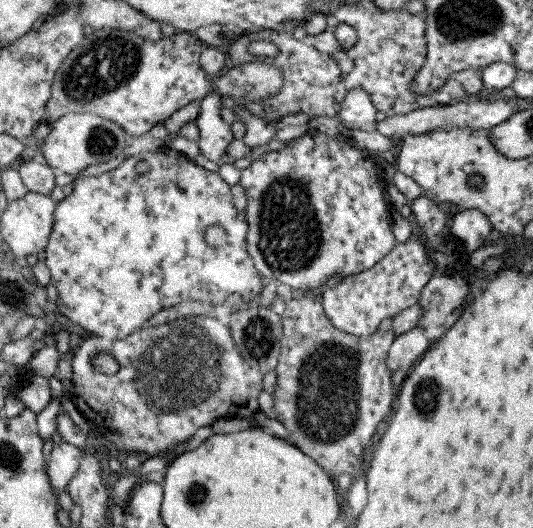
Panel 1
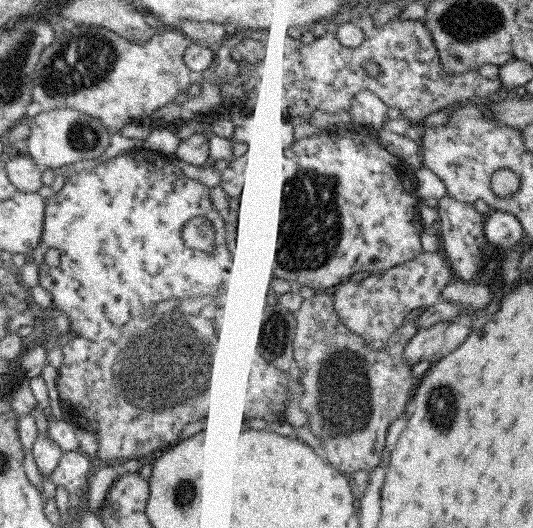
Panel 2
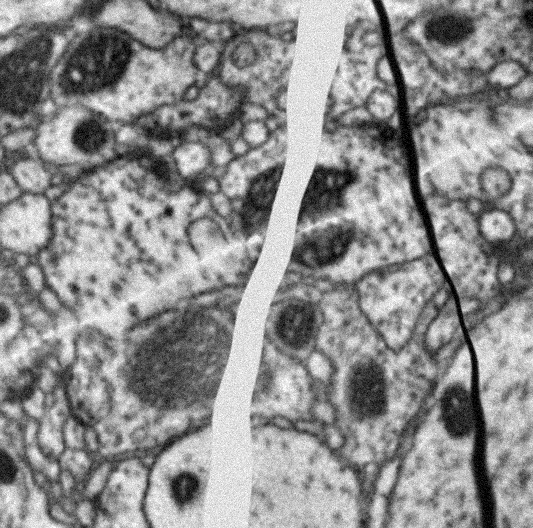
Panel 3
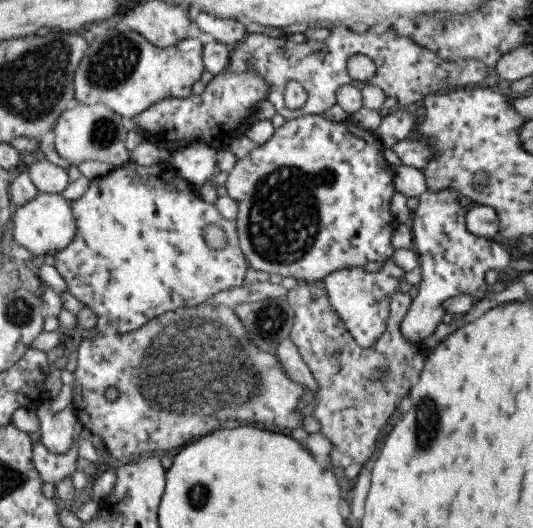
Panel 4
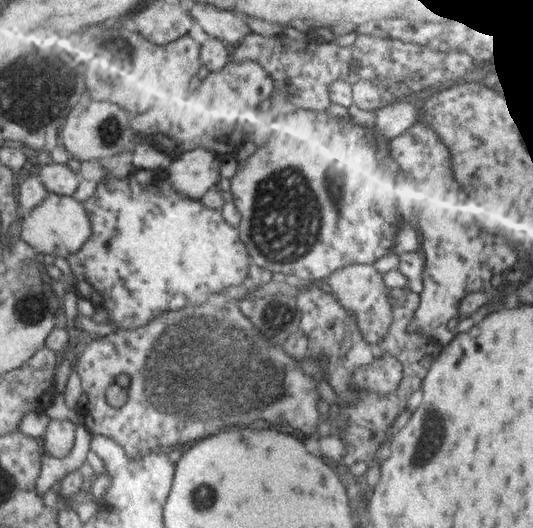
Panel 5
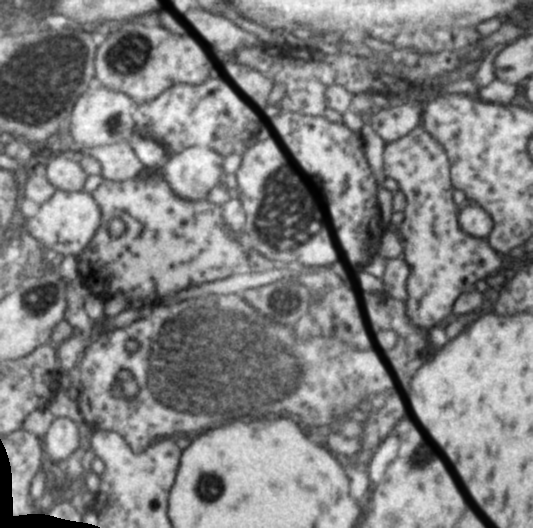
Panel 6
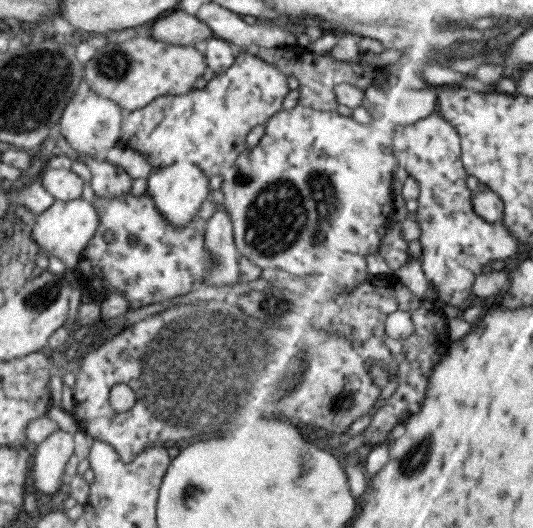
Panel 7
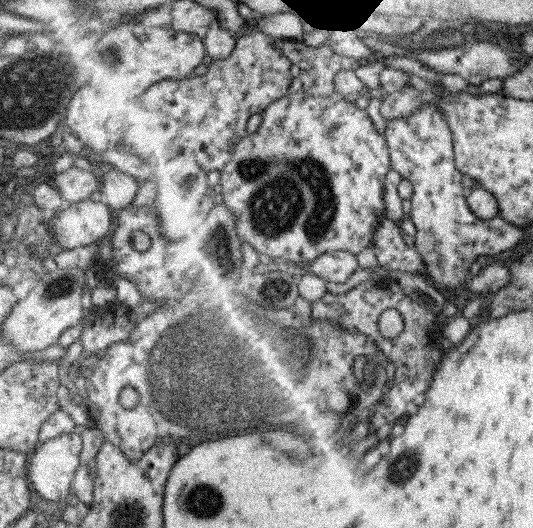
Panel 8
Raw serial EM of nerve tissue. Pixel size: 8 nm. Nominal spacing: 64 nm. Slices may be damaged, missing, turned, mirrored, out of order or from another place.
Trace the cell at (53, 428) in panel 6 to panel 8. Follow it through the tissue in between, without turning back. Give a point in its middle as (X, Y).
(51, 466)

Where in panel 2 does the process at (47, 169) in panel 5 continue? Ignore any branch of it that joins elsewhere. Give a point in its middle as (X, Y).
(24, 174)

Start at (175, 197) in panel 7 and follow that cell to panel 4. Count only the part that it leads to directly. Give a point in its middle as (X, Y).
(196, 164)

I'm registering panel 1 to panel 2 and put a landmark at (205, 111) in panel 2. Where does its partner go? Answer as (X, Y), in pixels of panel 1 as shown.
(218, 112)

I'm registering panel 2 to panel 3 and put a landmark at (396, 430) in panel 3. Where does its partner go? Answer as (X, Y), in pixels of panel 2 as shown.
(382, 435)

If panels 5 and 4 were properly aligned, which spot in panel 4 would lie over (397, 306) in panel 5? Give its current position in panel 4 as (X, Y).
(392, 304)

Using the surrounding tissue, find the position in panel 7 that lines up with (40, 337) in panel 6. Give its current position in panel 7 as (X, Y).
(33, 345)

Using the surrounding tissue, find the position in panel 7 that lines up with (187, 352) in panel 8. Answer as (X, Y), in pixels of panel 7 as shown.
(180, 352)

